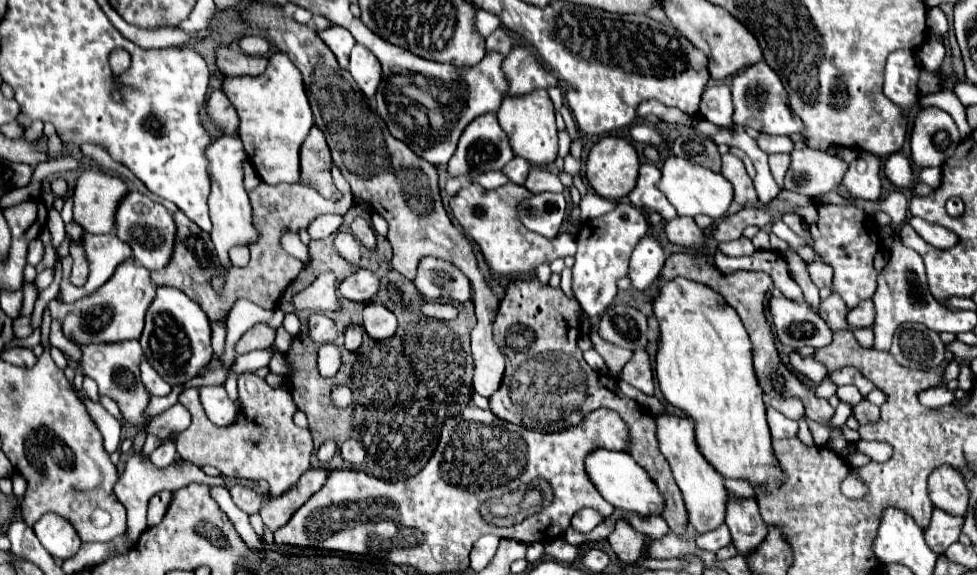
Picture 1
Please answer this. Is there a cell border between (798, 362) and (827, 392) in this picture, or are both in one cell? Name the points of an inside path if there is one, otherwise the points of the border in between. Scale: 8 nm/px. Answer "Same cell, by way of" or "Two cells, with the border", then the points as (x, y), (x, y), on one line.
Two cells, with the border (814, 385), (820, 384), (827, 376), (829, 376)

